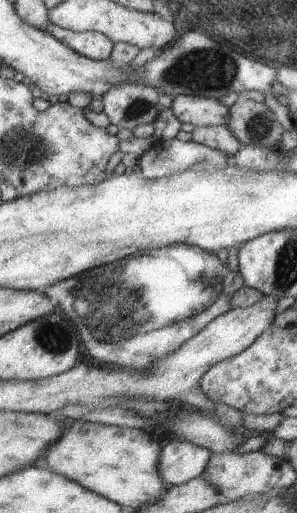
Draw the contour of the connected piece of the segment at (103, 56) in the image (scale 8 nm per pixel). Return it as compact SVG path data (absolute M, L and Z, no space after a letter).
M52 22L48 23L46 31L68 45L76 53L94 60L109 60L115 44L103 33L94 31L74 32Z

